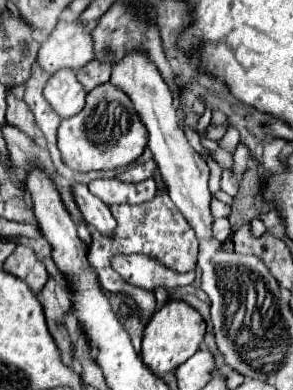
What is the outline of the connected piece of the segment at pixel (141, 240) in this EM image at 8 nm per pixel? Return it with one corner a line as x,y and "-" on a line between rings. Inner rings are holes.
157,191
155,199
143,205
111,205
111,213
117,221
117,227
113,235
103,235
95,227
91,229
91,247
89,247
89,261
95,269
99,283
105,291
115,295
125,294
131,297
135,303
137,317
147,323
157,307
155,295
140,287
133,286
124,281
111,267
111,257
119,254
147,253
155,255
161,261
165,261
167,267
179,269
179,271
191,271
197,265
197,237
195,231
183,221
183,215
175,209
173,201
169,199
167,191

